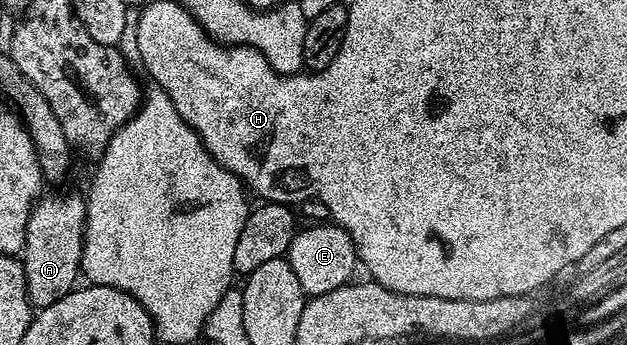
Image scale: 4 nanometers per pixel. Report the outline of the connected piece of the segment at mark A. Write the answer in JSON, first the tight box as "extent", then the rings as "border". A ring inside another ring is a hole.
{"extent":[21,195,87,308],"border":[[[47,195],[36,202],[27,222],[21,262],[32,308],[47,307],[75,290],[83,266],[83,225],[87,222],[87,201],[79,195]]]}

